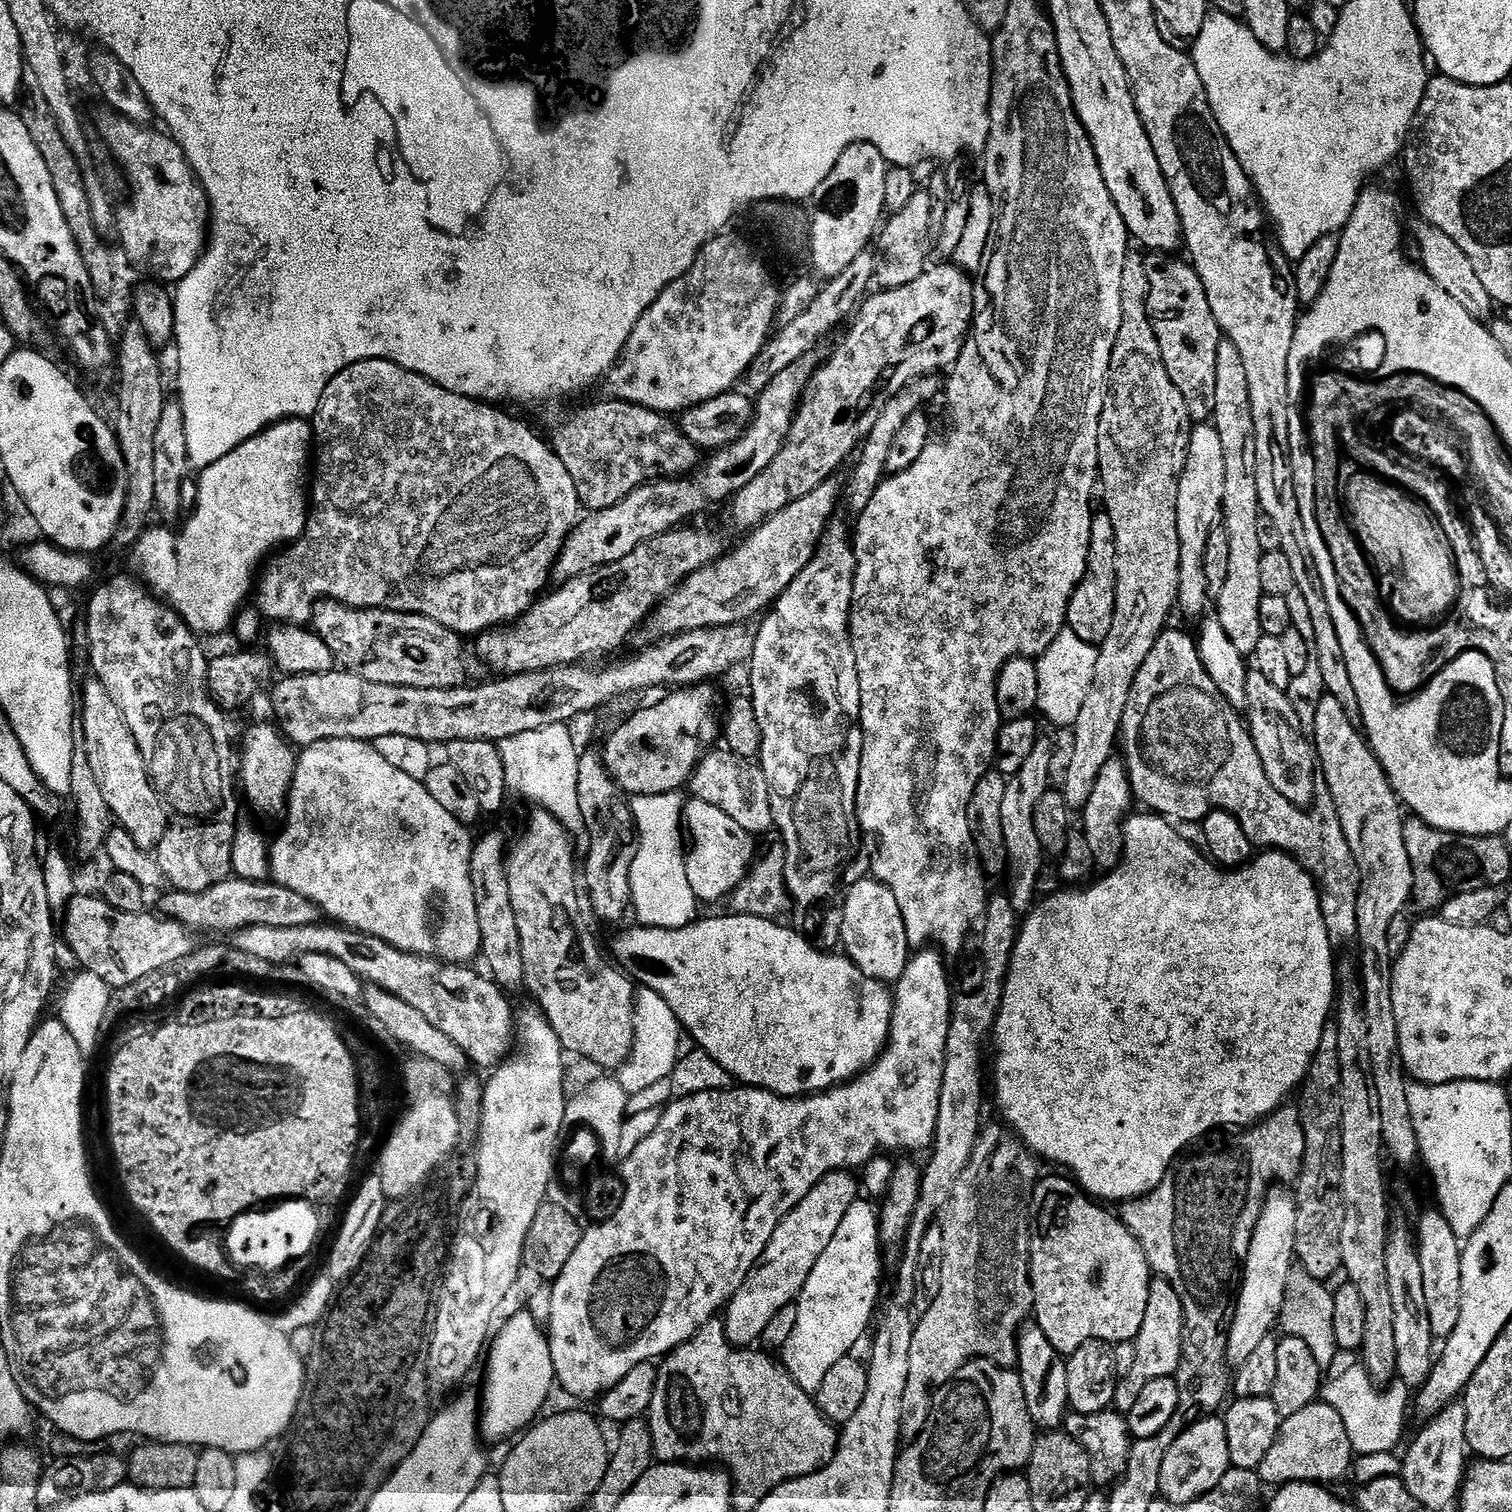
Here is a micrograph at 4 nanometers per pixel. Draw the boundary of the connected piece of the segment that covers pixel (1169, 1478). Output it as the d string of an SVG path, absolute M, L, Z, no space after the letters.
M1219 1415L1210 1416L1190 1425L1170 1446L1166 1458L1162 1458L1160 1496L1172 1504L1189 1504L1212 1492L1222 1482L1230 1467L1230 1446L1226 1438L1226 1426Z

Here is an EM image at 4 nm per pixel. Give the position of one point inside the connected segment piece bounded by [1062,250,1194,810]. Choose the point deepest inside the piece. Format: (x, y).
(1144, 434)

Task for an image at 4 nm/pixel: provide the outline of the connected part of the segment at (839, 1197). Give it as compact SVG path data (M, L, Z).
M851 1171L831 1172L812 1187L810 1194L806 1194L794 1210L790 1210L778 1230L774 1230L764 1257L750 1270L746 1282L742 1282L726 1305L722 1319L731 1344L755 1345L774 1316L799 1297L806 1286L806 1278L810 1278L810 1270L814 1270L818 1258L822 1258L826 1246L830 1246L838 1226L842 1226L842 1218L846 1218L846 1210L850 1210L861 1192L861 1185Z

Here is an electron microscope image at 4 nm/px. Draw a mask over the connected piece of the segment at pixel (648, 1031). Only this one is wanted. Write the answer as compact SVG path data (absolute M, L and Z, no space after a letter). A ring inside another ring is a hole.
M640 990L634 996L636 1002L636 1033L634 1046L628 1060L618 1069L618 1079L622 1090L629 1097L636 1098L639 1092L648 1092L655 1084L660 1084L671 1077L676 1061L682 1055L680 1036L682 1029L674 1010L666 1006L666 1002L658 994Z

